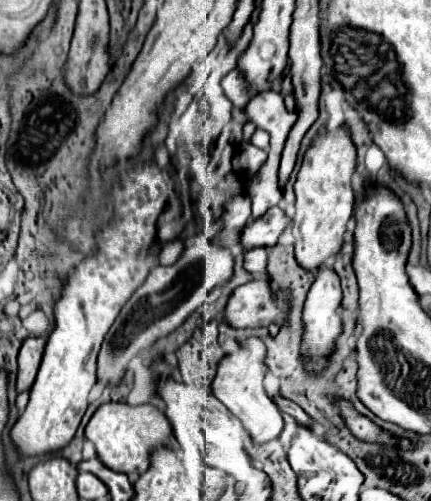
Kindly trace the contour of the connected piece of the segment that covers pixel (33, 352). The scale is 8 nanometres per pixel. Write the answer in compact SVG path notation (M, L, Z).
M28 338L22 344L20 354L18 354L18 378L16 378L18 394L32 388L36 372L42 362L44 346L46 346L46 338Z

